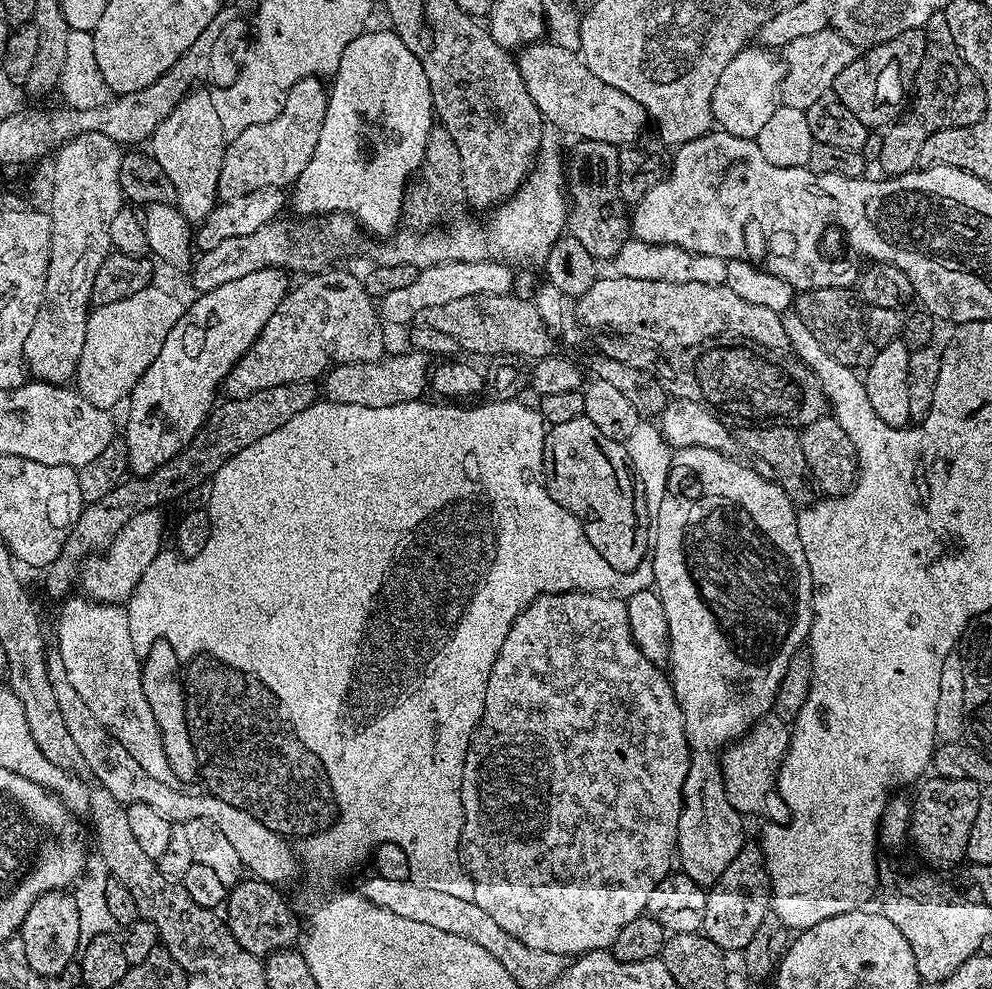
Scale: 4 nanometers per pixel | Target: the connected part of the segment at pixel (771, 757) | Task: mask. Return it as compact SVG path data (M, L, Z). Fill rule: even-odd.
M769 714L758 720L747 734L741 736L739 740L732 741L719 753L718 763L720 765L720 778L724 782L724 793L728 795L730 806L734 806L736 812L741 814L756 812L767 802L768 795L773 795L776 787L776 771L780 769L780 764L784 761L789 735L789 721L778 718L775 714Z

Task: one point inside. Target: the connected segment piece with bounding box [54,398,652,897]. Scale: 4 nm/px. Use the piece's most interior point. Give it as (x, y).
(344, 723)

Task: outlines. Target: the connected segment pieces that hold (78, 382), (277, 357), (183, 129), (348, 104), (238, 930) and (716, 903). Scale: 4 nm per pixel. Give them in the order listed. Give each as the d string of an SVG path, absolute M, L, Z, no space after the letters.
M149 286L130 294L110 306L96 306L89 311L86 342L82 358L76 367L75 391L98 408L115 409L115 404L127 401L132 387L146 374L150 362L158 358L166 334L174 330L180 312L176 300L164 288Z
M321 270L303 277L300 285L289 287L280 300L278 310L274 310L270 322L262 326L260 337L246 350L238 363L232 365L230 374L224 379L222 392L229 400L246 398L258 394L258 390L270 390L272 386L293 384L299 380L315 381L323 377L328 369L337 364L365 364L383 360L384 332L373 297L366 294L363 279L352 272L328 272Z
M200 86L188 93L167 118L154 130L150 141L150 155L162 166L170 186L174 186L175 205L189 222L199 222L208 217L218 203L218 174L226 147L226 134L214 110L212 92Z
M365 30L352 39L346 50L342 50L342 58L336 63L331 80L326 122L322 122L322 134L318 134L318 147L310 162L306 162L306 170L302 170L294 182L293 192L290 192L290 208L300 212L296 214L304 218L344 212L353 216L363 231L365 228L379 238L391 237L401 223L409 183L417 175L426 154L428 136L434 127L432 91L426 79L426 70L422 70L422 62L410 54L406 42L402 42L396 32Z
M255 878L241 879L230 888L226 901L226 923L242 950L263 958L279 948L290 948L297 943L298 916L292 913L287 898L280 892L283 891L277 885Z
M745 842L742 850L734 854L734 862L722 870L716 883L707 889L706 918L703 933L725 953L743 953L746 942L750 942L754 930L758 930L762 918L770 915L770 885L764 861L764 852L759 843Z

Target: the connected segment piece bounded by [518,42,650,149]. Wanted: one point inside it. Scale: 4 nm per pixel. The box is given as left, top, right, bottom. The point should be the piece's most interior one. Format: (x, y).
(569, 97)

